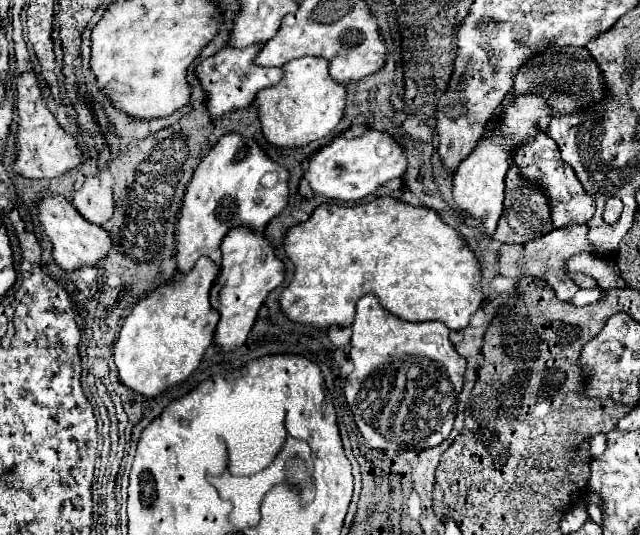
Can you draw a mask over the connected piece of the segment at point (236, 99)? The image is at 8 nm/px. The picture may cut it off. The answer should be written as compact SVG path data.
M256 43L256 47L224 47L196 67L198 79L208 95L208 109L212 117L220 117L224 113L248 107L256 99L256 93L260 89L276 85L282 79L282 69L258 67L254 63L256 55L260 53L260 47L264 47L264 43Z

